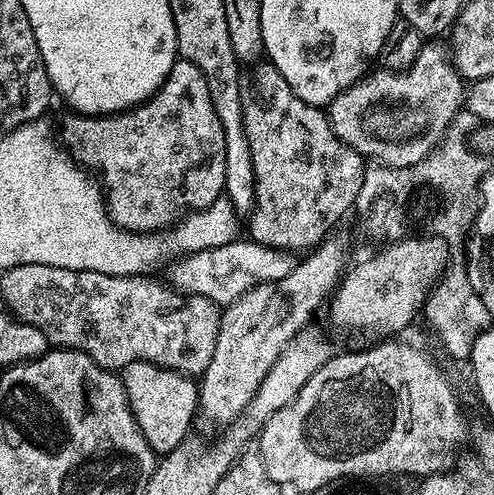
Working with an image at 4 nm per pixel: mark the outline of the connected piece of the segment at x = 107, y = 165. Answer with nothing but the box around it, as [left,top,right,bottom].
[63,58,226,232]

